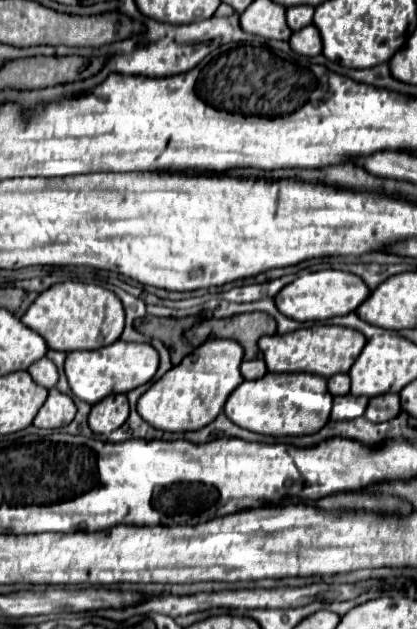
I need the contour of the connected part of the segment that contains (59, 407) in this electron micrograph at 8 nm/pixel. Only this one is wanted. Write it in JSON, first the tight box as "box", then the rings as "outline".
{"box":[33,388,75,428],"outline":[[[57,388],[49,390],[49,398],[37,412],[33,426],[37,428],[61,428],[75,418],[75,404],[71,396],[59,392]]]}

